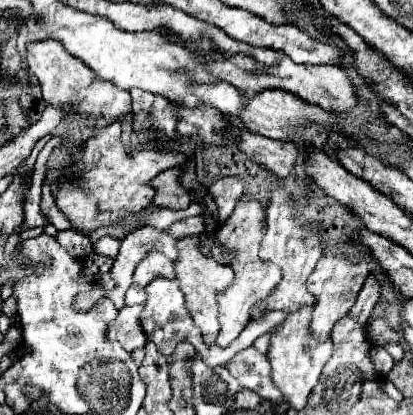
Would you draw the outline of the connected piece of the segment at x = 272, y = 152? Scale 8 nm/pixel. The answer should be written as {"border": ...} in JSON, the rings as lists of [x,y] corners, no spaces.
{"border":[[[242,132],[240,150],[244,150],[254,162],[268,166],[278,178],[288,178],[294,172],[298,148],[292,142],[270,140],[260,134]]]}

